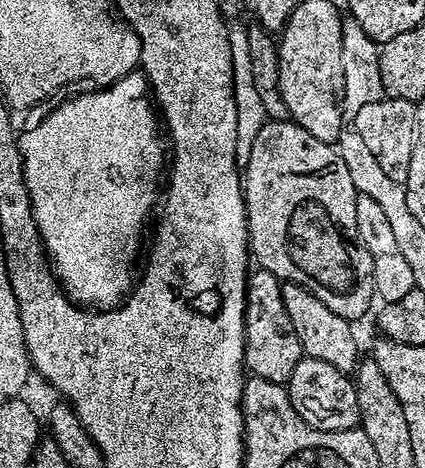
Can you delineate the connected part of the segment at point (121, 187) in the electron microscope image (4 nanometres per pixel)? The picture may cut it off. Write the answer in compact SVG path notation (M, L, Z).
M133 72L103 88L89 90L92 90L89 94L76 94L73 98L66 99L61 106L54 107L37 126L30 127L25 134L21 133L18 138L18 153L24 162L24 183L28 189L36 231L40 234L44 252L50 259L56 281L60 283L73 303L98 311L111 310L119 306L132 293L134 279L138 274L138 263L142 258L140 241L144 238L144 225L148 222L148 213L151 212L152 205L154 210L162 194L162 179L166 174L166 138L162 133L162 122L158 117L157 107L150 97L148 78L143 72Z

